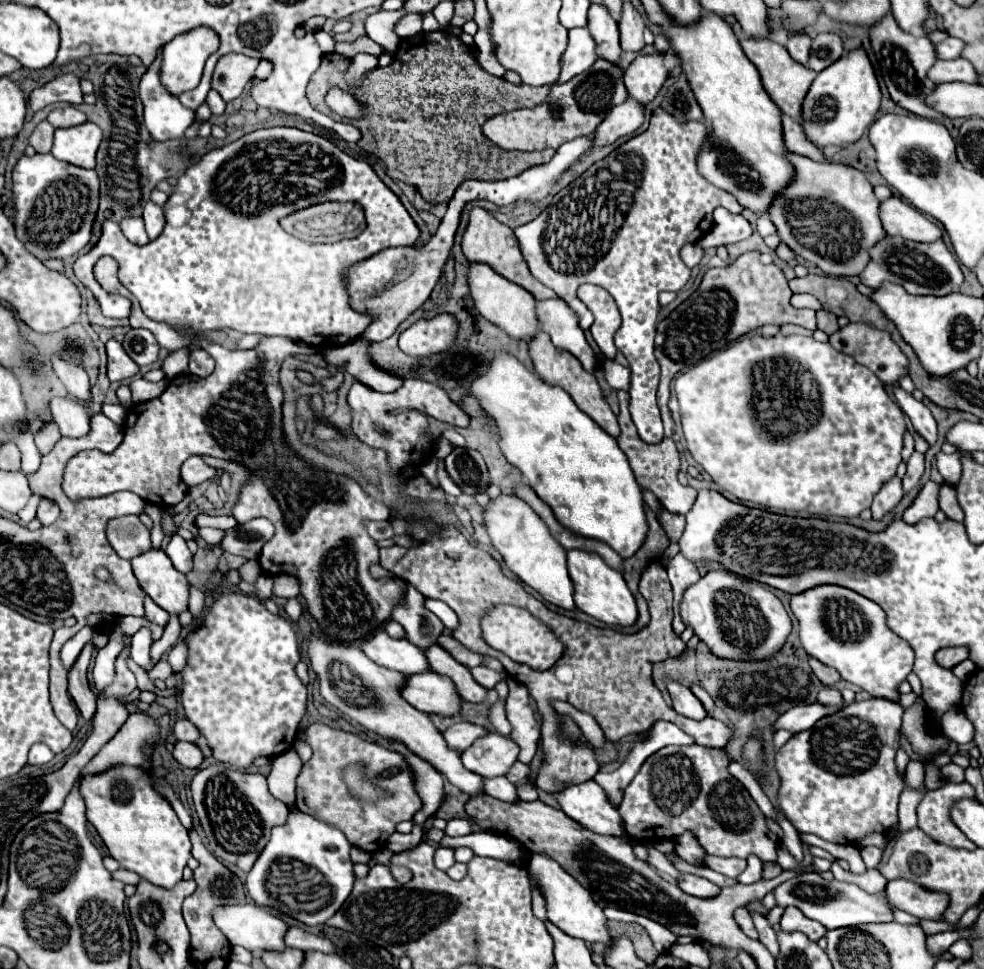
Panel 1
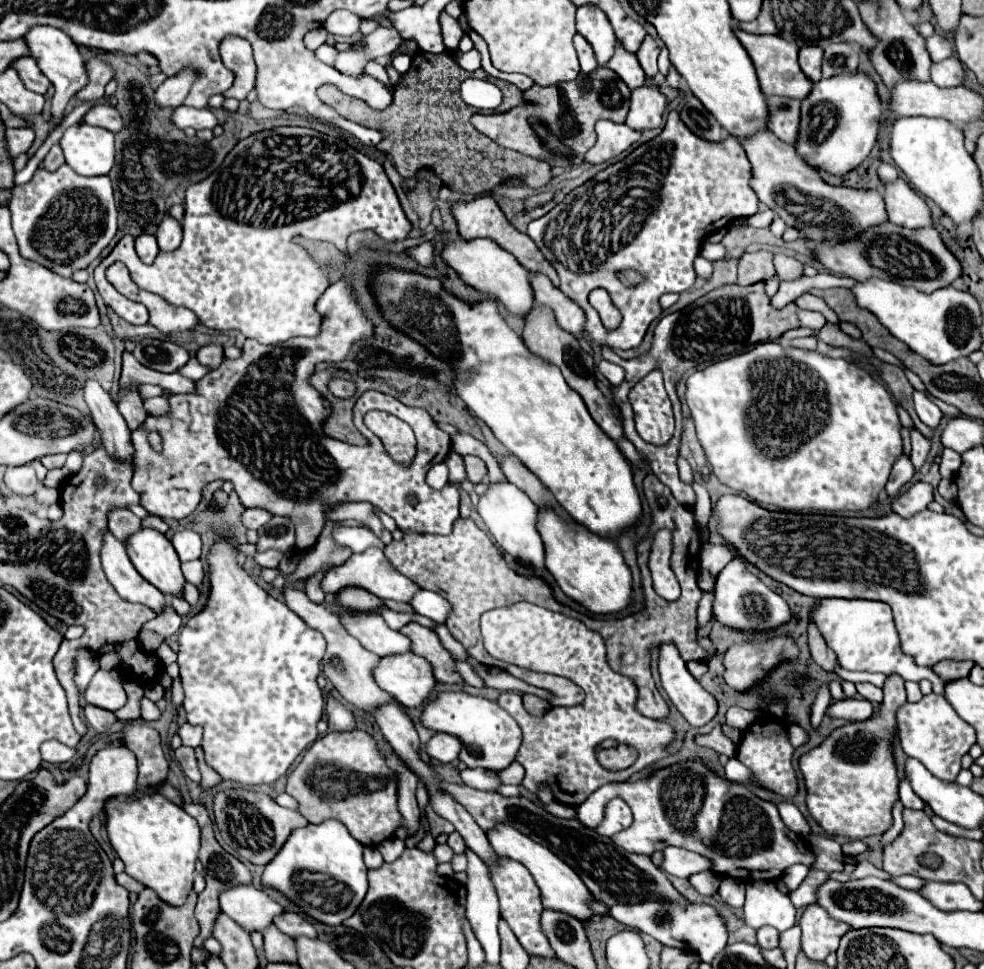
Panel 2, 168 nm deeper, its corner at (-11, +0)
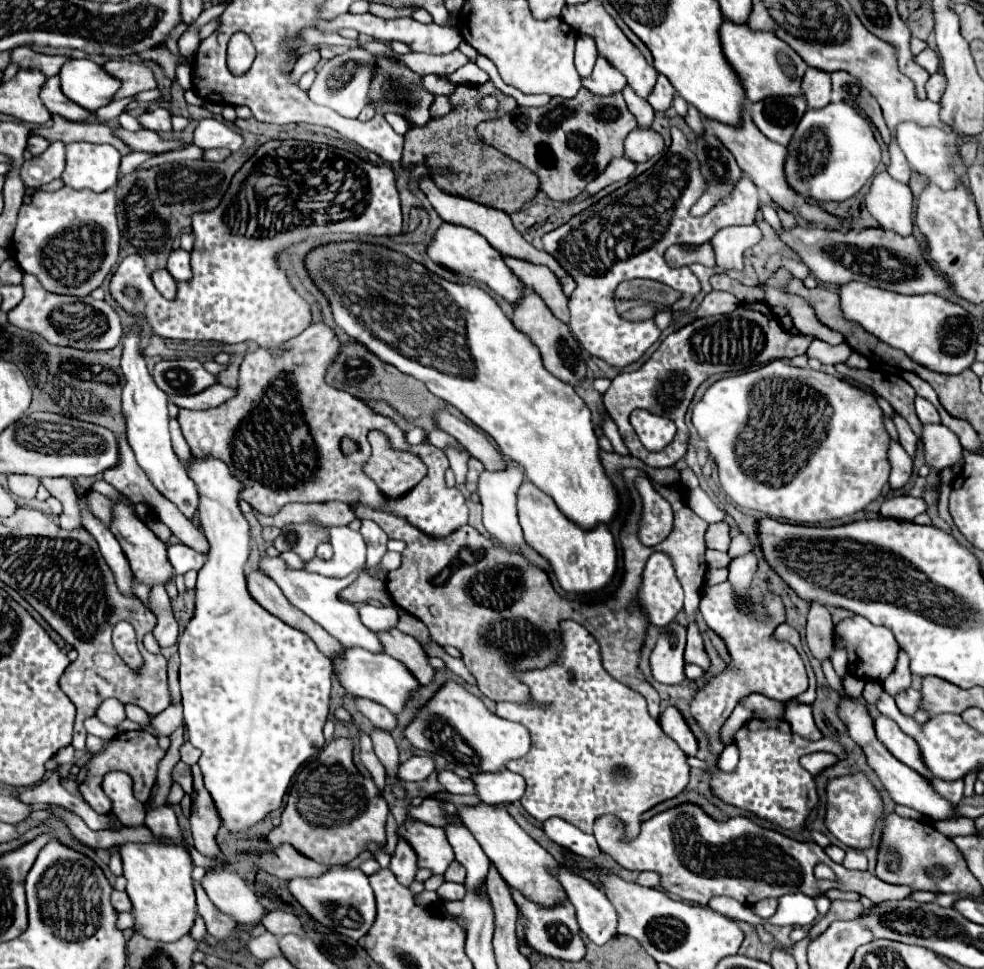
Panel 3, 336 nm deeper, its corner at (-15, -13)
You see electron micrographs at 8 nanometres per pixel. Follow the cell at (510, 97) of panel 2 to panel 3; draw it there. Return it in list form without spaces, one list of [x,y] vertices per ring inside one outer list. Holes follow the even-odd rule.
[[[486,81],[480,87],[472,85],[458,85],[458,89],[450,95],[450,101],[454,103],[454,111],[446,117],[432,119],[424,127],[410,127],[406,133],[406,145],[402,163],[424,163],[424,165],[448,165],[452,167],[452,173],[448,177],[434,177],[438,185],[442,185],[444,191],[452,191],[454,195],[478,201],[488,207],[496,207],[504,213],[516,213],[526,201],[534,199],[538,193],[538,181],[536,175],[526,169],[524,165],[516,163],[514,159],[502,155],[498,149],[484,145],[482,139],[476,135],[476,125],[484,119],[496,119],[504,113],[516,109],[516,101],[504,93],[500,93],[492,81]],[[484,95],[492,95],[498,99],[496,111],[482,111],[480,101]]]

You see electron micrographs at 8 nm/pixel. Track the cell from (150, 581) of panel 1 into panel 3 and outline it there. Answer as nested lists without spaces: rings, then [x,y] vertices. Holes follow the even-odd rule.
[[[114,501],[112,505],[112,523],[110,523],[110,531],[114,533],[114,537],[120,541],[120,547],[124,549],[124,555],[128,557],[130,569],[132,573],[148,585],[156,585],[156,583],[166,583],[174,573],[172,567],[168,565],[168,557],[166,557],[166,543],[162,543],[136,515],[134,507],[122,501]]]

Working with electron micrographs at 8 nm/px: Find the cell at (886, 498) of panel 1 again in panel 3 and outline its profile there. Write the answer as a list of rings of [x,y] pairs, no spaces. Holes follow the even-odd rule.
[[[890,441],[888,461],[890,461],[890,485],[892,489],[902,489],[912,475],[912,459],[898,441]]]

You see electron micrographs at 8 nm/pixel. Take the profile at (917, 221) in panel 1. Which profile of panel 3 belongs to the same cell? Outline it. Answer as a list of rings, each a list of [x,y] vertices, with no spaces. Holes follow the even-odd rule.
[[[880,171],[866,195],[866,209],[880,223],[880,227],[900,235],[912,235],[912,207],[914,197],[908,185],[892,179],[888,171]]]

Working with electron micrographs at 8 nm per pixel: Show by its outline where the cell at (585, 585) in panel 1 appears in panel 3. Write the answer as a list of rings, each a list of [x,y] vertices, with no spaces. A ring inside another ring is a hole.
[[[524,481],[520,485],[516,507],[526,543],[548,559],[564,591],[590,593],[600,591],[610,583],[616,573],[616,545],[612,533],[604,523],[596,525],[590,531],[580,529],[568,517],[564,517],[564,513],[558,511],[556,503],[530,481]]]

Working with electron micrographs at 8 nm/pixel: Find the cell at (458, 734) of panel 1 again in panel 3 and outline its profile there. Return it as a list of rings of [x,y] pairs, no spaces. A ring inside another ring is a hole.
[[[424,755],[424,757],[410,757],[406,763],[402,763],[398,767],[398,779],[406,781],[406,783],[410,783],[410,781],[422,781],[432,771],[434,771],[432,757],[428,757],[428,755]]]

